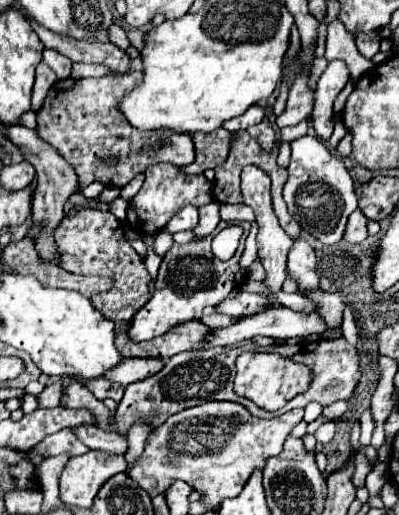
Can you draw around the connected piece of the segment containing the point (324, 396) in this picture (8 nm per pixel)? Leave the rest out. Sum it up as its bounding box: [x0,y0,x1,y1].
[282,338,362,414]

